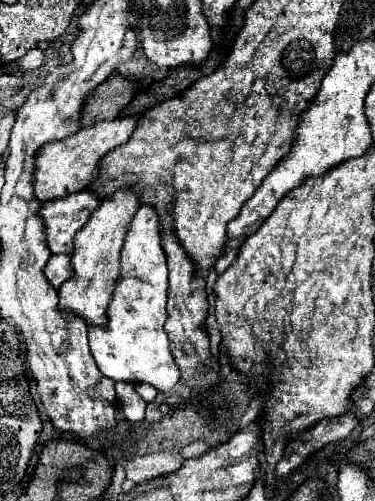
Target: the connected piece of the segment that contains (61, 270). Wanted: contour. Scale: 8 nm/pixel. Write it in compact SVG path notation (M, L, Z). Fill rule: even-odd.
M54 254L54 256L48 260L44 272L46 272L46 278L50 280L50 284L52 284L54 288L62 286L62 282L64 282L70 274L74 274L74 270L70 270L70 256L66 256L66 254Z

